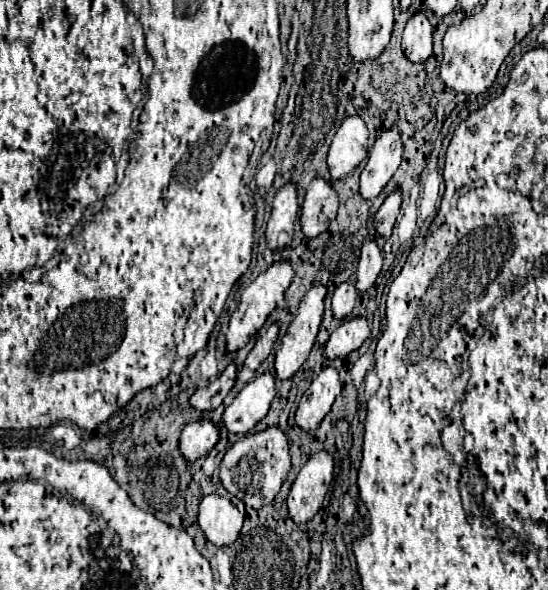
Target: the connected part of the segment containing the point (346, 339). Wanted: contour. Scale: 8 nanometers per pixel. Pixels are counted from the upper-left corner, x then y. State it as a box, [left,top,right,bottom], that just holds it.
[325,316,371,360]

